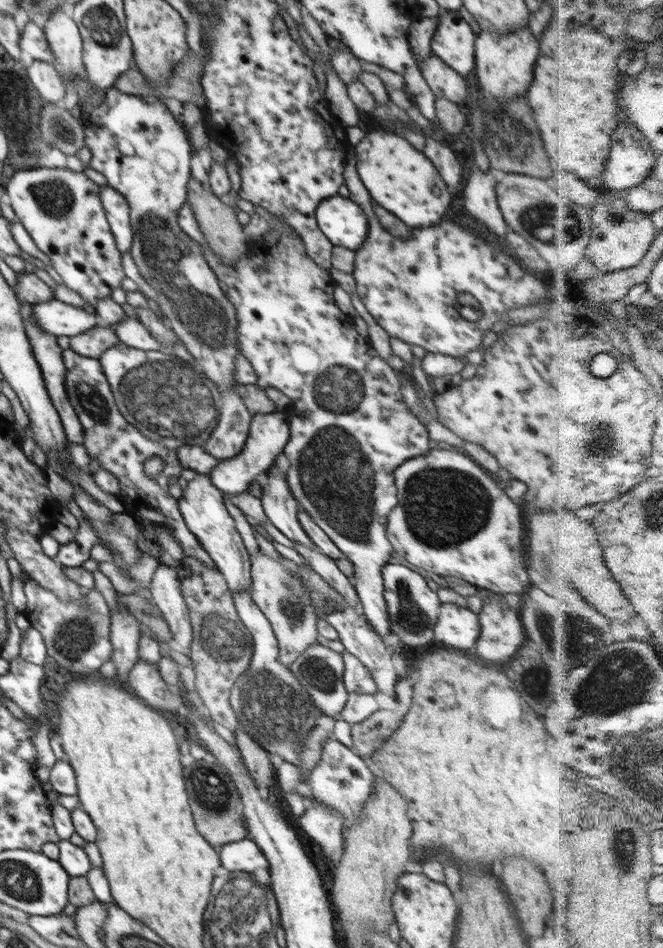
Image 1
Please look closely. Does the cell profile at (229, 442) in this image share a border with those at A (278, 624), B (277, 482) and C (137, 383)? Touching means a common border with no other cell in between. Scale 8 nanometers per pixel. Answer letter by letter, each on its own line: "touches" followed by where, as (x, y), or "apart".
A: apart
B: apart
C: touches (217, 420)

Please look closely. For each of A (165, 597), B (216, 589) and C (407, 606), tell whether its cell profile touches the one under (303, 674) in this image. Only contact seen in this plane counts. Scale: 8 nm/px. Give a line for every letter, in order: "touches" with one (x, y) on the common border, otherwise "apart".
A: apart
B: apart
C: apart

